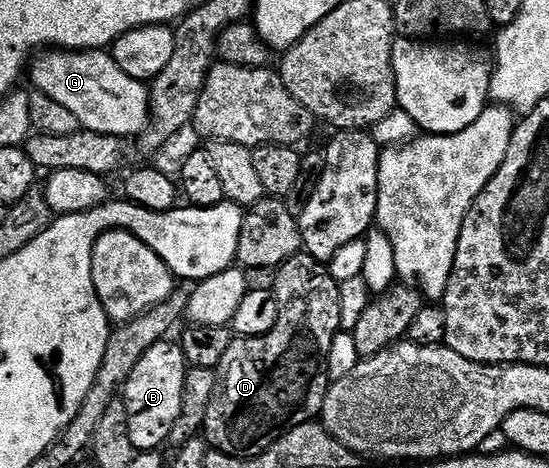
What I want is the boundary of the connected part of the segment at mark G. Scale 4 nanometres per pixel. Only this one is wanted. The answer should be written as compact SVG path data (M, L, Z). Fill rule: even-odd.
M45 49L32 60L27 75L33 78L36 90L75 113L84 130L137 137L149 126L149 87L142 80L127 77L108 50Z

